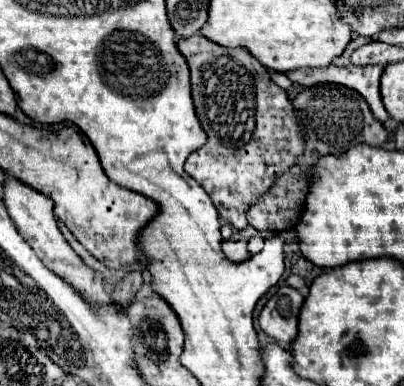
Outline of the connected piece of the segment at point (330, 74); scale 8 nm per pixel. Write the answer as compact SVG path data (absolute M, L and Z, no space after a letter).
M330 65L324 69L296 69L296 71L288 71L286 75L290 77L292 83L304 85L304 87L312 87L318 83L338 83L338 85L350 87L368 101L376 119L386 121L388 113L384 111L384 103L380 97L382 71L384 71L384 65L366 65L366 67Z

